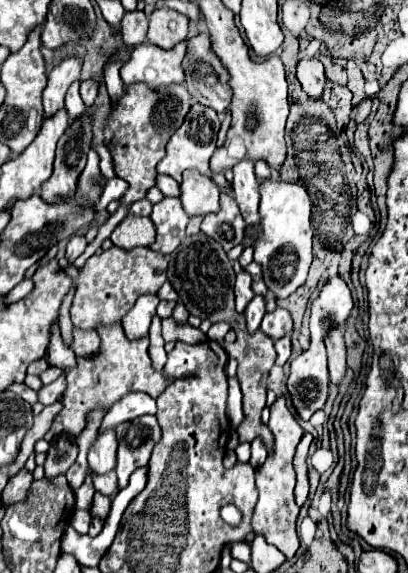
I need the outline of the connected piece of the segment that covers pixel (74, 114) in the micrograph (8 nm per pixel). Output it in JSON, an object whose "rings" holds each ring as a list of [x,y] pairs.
{"rings":[[[79,81],[69,87],[67,97],[65,97],[65,109],[69,111],[71,121],[75,121],[75,119],[79,119],[79,117],[83,115],[85,107],[83,107],[83,101],[81,101],[81,97],[79,97]]]}

